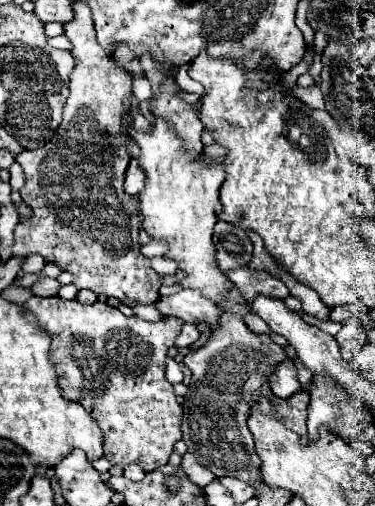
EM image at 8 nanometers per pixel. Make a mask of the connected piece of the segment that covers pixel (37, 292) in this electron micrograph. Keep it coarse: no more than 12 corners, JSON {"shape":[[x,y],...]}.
{"shape":[[40,276],[32,284],[34,296],[56,296],[60,284]]}

